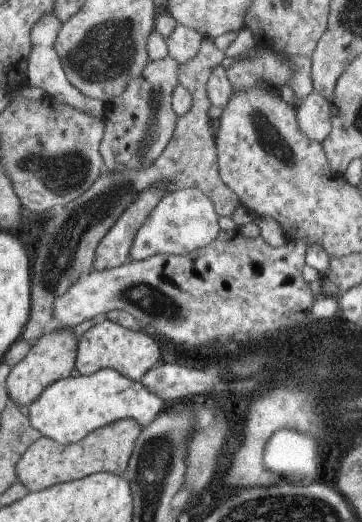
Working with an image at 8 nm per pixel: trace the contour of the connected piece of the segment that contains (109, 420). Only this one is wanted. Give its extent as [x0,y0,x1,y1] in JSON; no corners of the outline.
[28,368,172,446]

